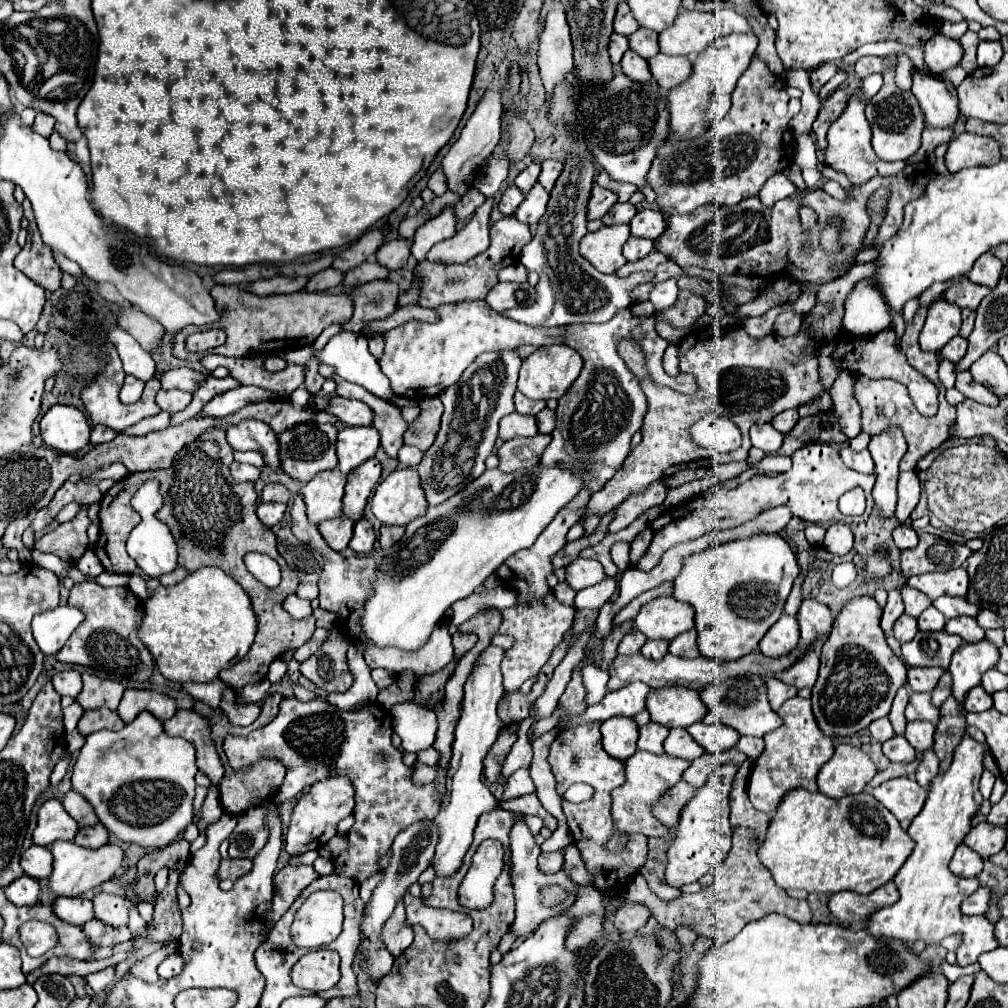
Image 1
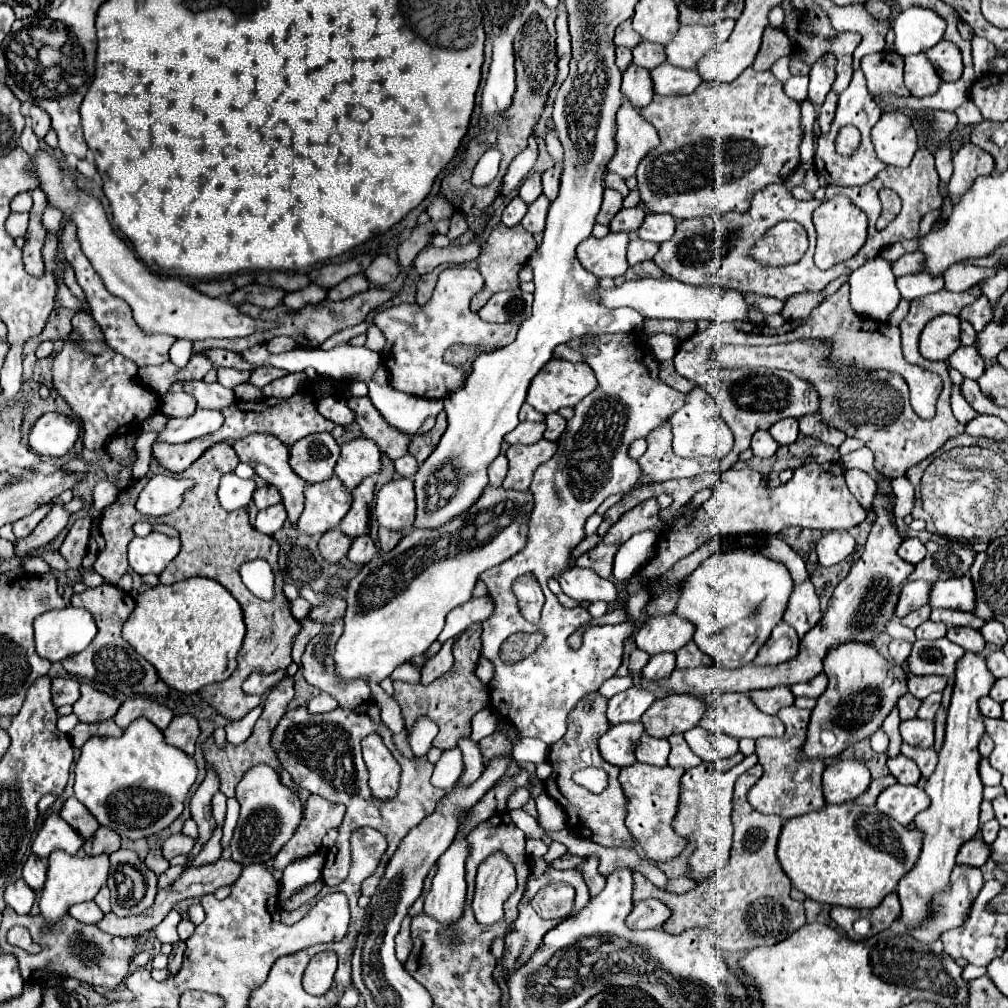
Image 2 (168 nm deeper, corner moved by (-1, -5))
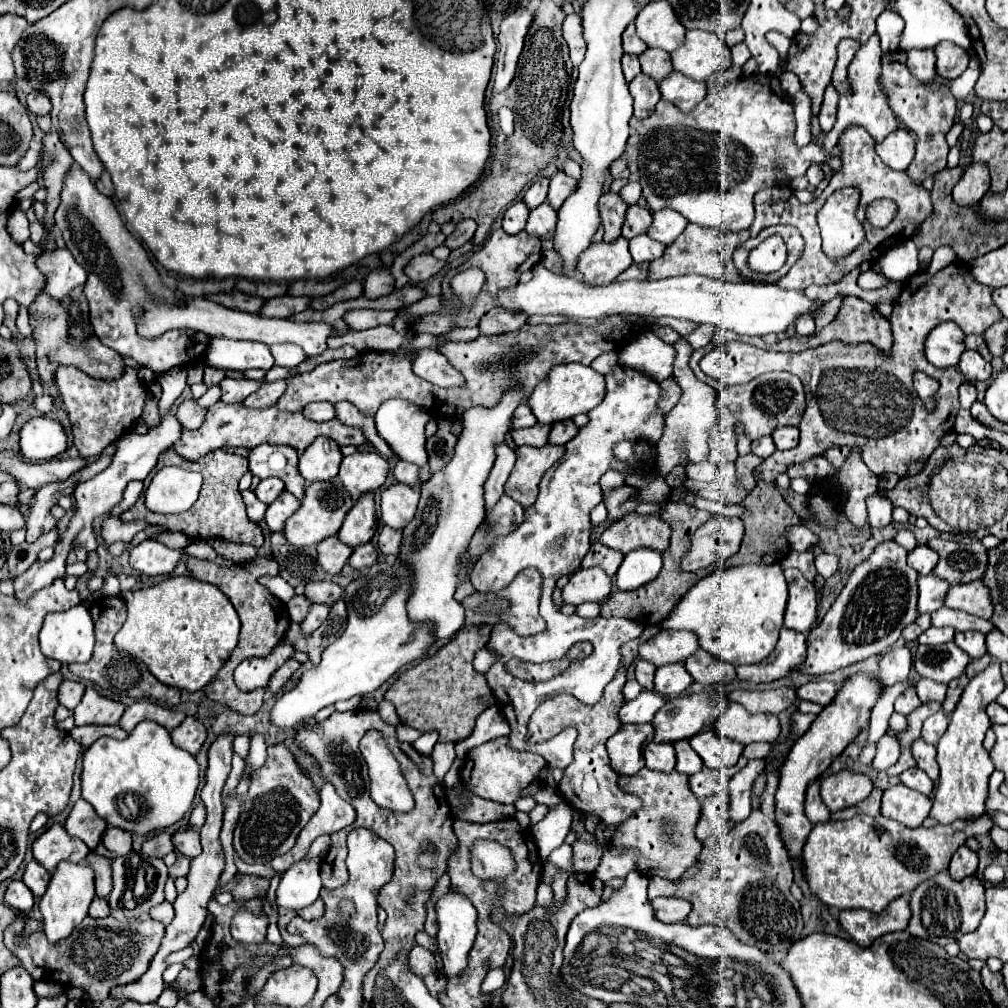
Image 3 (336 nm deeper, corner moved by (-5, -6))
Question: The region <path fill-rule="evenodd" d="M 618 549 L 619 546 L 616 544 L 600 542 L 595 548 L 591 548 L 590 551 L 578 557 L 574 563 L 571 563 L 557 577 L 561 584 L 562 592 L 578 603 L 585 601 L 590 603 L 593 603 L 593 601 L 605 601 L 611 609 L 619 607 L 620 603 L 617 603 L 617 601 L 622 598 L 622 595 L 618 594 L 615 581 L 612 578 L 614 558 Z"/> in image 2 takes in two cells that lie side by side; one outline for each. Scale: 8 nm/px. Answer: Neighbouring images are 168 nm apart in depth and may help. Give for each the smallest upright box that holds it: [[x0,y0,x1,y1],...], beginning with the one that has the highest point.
[[574,542,619,580],[557,563,622,609]]

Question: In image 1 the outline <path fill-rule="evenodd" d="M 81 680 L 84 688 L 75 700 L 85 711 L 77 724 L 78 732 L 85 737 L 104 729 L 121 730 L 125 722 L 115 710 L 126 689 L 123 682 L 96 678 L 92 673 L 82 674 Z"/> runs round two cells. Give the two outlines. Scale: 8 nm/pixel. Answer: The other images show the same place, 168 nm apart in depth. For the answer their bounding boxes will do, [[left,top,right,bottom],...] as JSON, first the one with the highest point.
[[76,673,125,710],[77,707,125,736]]

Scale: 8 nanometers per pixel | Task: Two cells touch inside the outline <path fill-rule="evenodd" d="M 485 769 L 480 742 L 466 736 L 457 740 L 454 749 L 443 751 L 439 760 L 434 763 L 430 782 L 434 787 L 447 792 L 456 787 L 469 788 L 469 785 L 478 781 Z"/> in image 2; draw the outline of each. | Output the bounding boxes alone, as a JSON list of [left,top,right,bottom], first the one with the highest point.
[[456,736,486,788],[430,746,462,792]]

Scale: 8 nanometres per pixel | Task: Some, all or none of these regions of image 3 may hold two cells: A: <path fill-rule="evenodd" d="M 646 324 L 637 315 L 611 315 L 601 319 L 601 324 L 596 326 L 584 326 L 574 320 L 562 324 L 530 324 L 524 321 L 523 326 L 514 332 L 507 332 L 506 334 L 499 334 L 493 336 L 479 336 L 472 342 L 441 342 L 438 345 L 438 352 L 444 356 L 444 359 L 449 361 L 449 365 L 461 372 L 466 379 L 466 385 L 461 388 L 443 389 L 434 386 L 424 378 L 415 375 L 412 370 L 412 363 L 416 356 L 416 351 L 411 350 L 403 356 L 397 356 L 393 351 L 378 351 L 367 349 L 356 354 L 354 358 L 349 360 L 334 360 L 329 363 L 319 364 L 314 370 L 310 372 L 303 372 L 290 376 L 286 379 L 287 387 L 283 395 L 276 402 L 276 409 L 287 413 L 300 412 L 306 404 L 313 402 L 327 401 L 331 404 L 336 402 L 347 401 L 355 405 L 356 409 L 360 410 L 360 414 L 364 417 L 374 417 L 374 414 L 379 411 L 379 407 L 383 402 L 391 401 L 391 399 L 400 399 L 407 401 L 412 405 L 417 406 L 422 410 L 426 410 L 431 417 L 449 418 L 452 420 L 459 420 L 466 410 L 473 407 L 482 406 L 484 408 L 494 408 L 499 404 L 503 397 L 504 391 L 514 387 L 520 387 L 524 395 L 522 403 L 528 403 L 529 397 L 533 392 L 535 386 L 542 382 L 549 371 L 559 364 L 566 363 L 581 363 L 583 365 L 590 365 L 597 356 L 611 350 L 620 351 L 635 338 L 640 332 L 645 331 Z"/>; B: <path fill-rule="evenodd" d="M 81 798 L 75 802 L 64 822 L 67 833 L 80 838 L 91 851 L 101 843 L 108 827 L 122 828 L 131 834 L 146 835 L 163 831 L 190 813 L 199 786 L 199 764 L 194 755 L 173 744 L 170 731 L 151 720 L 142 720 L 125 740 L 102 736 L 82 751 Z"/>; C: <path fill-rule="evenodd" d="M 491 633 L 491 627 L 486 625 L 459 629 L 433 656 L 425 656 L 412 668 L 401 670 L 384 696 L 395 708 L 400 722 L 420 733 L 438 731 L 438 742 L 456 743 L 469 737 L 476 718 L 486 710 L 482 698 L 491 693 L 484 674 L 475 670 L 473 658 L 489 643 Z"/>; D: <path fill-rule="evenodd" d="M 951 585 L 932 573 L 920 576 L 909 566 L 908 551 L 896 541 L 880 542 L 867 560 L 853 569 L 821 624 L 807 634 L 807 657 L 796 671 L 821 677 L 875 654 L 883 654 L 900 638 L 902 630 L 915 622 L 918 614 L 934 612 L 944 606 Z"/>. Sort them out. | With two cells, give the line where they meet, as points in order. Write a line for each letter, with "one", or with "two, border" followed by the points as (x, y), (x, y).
A: one
B: two, border (81, 797), (94, 811), (108, 826)
C: one
D: two, border (920, 576), (917, 579), (918, 613)

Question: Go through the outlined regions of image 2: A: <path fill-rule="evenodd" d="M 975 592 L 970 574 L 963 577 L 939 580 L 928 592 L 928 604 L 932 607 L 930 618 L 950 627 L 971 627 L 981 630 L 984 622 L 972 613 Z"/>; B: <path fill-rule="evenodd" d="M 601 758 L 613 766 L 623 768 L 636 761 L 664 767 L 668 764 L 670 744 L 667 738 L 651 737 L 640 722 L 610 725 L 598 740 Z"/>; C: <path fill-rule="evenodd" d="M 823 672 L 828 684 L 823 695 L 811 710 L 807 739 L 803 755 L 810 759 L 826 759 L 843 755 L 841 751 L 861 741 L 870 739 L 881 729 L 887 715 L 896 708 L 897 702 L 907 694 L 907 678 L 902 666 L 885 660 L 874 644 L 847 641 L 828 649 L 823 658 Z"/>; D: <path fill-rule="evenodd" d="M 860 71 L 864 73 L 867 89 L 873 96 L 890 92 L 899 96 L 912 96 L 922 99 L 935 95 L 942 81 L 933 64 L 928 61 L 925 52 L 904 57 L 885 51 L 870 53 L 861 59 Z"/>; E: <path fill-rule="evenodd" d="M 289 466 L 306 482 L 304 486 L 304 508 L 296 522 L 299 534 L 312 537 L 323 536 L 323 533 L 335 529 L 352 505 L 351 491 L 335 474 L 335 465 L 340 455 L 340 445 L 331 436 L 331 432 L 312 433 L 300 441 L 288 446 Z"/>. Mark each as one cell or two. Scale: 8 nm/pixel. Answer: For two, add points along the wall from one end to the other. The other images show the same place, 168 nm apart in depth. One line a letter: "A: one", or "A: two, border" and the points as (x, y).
A: two, border (932, 608), (956, 608), (971, 612)
B: two, border (644, 732), (634, 750), (637, 760)
C: one
D: two, border (903, 57), (903, 81), (910, 95)
E: two, border (333, 476), (319, 482), (306, 484)

